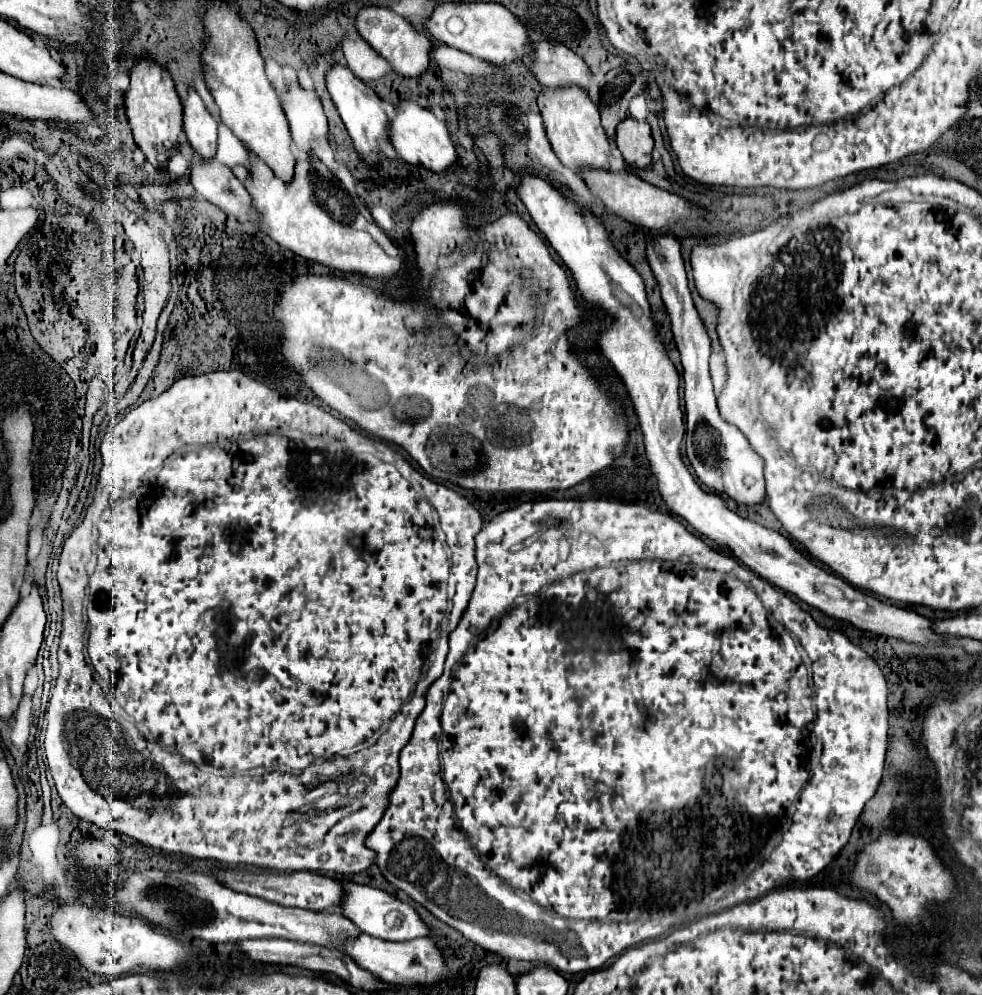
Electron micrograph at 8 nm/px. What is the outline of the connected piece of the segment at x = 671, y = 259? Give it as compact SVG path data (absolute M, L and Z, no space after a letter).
M666 233L646 243L646 259L650 269L660 285L664 307L672 321L672 333L676 347L682 359L684 383L686 383L686 455L692 463L696 477L712 491L726 493L738 505L756 507L764 503L764 459L750 447L748 439L730 423L726 423L716 405L716 397L712 391L712 381L708 373L708 357L710 357L710 337L704 329L704 323L694 307L684 259L680 255L680 243L674 235Z

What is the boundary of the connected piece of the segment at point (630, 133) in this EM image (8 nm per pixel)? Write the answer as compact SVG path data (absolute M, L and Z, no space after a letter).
M626 117L616 129L616 145L624 161L632 167L648 167L652 163L654 139L646 121Z

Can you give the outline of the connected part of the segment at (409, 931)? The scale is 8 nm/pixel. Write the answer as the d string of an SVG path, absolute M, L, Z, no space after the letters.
M342 883L344 885L344 905L342 905L342 915L346 915L362 933L370 937L378 937L384 941L410 941L418 937L428 937L430 929L428 925L420 919L420 915L404 901L388 895L386 891L366 887L366 885L356 885L356 883Z

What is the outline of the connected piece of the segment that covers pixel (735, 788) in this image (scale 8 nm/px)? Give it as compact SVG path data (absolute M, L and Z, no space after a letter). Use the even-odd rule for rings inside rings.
M544 499L544 501L528 501L528 503L522 503L522 505L516 505L516 507L512 507L512 509L508 509L508 511L502 511L502 513L500 513L500 515L496 515L496 517L494 517L494 519L492 519L492 521L490 521L490 523L488 523L488 525L486 525L486 527L484 527L484 529L482 529L482 531L480 531L480 533L478 533L478 535L476 535L476 561L478 561L478 577L476 577L476 587L474 587L474 591L472 591L472 597L470 597L470 603L468 603L468 607L466 607L466 611L464 611L464 615L462 615L462 619L460 619L460 623L458 623L458 627L456 627L456 629L454 629L454 631L452 631L452 633L450 633L450 653L448 653L448 655L447 655L447 658L446 658L446 661L445 661L445 665L444 665L444 673L443 673L443 674L442 674L442 677L440 677L440 678L438 678L438 681L434 681L434 683L432 683L432 685L431 685L431 686L430 686L430 691L428 691L428 697L426 697L426 707L424 707L424 711L422 711L422 713L420 713L420 717L418 717L418 719L416 719L416 725L414 725L414 733L412 733L412 737L410 737L410 741L408 741L408 745L406 745L406 747L404 747L404 749L402 749L402 753L400 753L400 779L398 779L398 785L396 785L396 789L394 789L394 791L392 791L392 793L390 793L390 805L388 805L388 809L386 809L386 813L384 813L384 817L382 817L382 819L380 819L380 823L378 823L378 825L376 825L376 827L374 827L374 831L372 831L372 833L370 833L370 835L368 835L368 839L366 839L366 845L368 845L368 847L370 847L370 849L374 849L374 851L376 851L376 853L378 853L378 857L376 857L376 863L378 863L378 867L380 867L380 871L382 871L382 875L384 875L384 877L386 877L386 879L388 879L388 881L390 881L390 883L392 883L392 885L394 885L394 887L396 887L396 889L402 889L402 891L404 891L404 893L408 893L408 895L410 895L410 897L412 897L412 899L414 899L414 901L416 901L416 903L420 903L420 905L424 905L424 907L426 907L426 909L428 909L428 911L430 911L430 913L432 913L432 915L434 915L434 917L438 917L438 919L440 919L440 921L444 921L444 923L448 923L448 925L450 925L450 927L454 927L454 929L456 929L456 931L460 931L460 933L462 933L462 935L464 935L464 937L466 937L466 939L470 939L470 941L474 941L474 943L476 943L476 945L480 945L480 947L484 947L484 949L486 949L486 951L492 951L492 953L496 953L496 955L502 955L502 957L506 957L506 959L520 959L520 961L532 961L532 963L538 963L538 965L546 965L546 967L552 967L552 969L556 969L556 971L560 971L560 973L588 973L588 971L596 971L596 969L600 969L600 967L604 967L604 963L606 963L606 961L610 961L610 959L612 959L612 957L616 957L616 955L620 955L620 953L622 953L622 951L626 951L626 949L630 949L630 947L634 947L634 945L640 945L640 943L644 943L644 941L650 941L650 939L658 939L658 937L660 937L660 935L664 935L664 933L668 933L668 931L672 931L672 927L680 927L680 925L686 925L686 923L690 923L690 921L694 921L694 919L700 919L700 917L704 917L704 915L710 915L710 913L720 913L720 911L724 911L724 909L730 909L730 907L734 907L734 905L740 905L740 903L748 903L748 901L756 901L756 899L758 899L758 897L764 897L764 895L766 895L766 893L770 893L770 891L774 891L774 889L780 889L780 887L786 887L786 885L792 885L792 883L798 883L798 881L806 881L806 879L810 879L810 877L814 877L814 875L818 875L818 873L820 873L820 871L822 871L822 869L824 869L824 867L826 867L826 865L828 865L828 863L830 863L830 861L832 861L832 859L834 859L834 857L836 857L836 855L838 855L838 851L840 851L840 849L842 849L842 847L844 847L844 845L846 845L846 843L848 843L848 839L850 839L850 831L852 831L852 827L854 827L854 823L856 823L856 819L858 819L858 817L860 817L860 813L862 813L862 809L864 809L864 805L866 805L866 801L868 801L868 799L870 799L870 797L872 797L872 795L874 795L874 793L876 793L876 789L878 789L878 785L880 785L880 777L882 777L882 769L884 769L884 755L886 755L886 747L888 747L888 741L886 741L886 739L888 739L888 737L886 737L886 735L888 735L888 705L886 705L886 697L888 697L888 687L886 687L886 679L884 679L884 675L882 675L882 671L880 671L880 667L878 667L878 665L876 665L876 661L874 661L874 659L872 659L872 657L868 657L868 655L866 655L866 653L864 653L864 651L862 651L862 649L860 649L860 647L856 647L856 645L854 645L854 643L850 643L850 639L848 639L848 637L844 637L844 635L842 635L842 633L838 633L838 631L830 631L830 629L824 629L824 627L820 627L820 625L818 625L818 623L816 623L816 621L814 621L814 619L812 619L812 617L810 617L810 615L808 615L808 613L806 613L806 611L802 611L802 609L800 609L800 607L798 607L798 605L796 605L796 603L794 603L794 601L792 601L792 599L788 599L788 595L786 595L786 593L782 593L782 591L778 591L778 587L774 587L774 585L770 585L770 583L768 583L768 581L764 581L764 579L762 579L762 577L756 577L756 573L752 573L752 571L750 571L750 569L748 569L748 567L744 567L744 565L742 565L742 563L738 563L738 561L736 561L736 559L732 559L732 557L731 557L731 556L729 556L729 555L723 555L723 553L722 553L722 552L719 552L719 551L718 551L718 550L715 550L715 549L712 549L712 547L709 547L709 546L708 546L708 545L707 545L707 544L706 544L706 542L705 542L705 541L704 541L704 540L703 540L703 539L700 539L700 537L696 537L696 535L692 535L692 533L690 533L690 532L689 532L689 531L688 531L688 530L687 530L687 529L686 529L686 527L684 527L684 526L683 526L683 525L682 525L682 524L681 524L681 523L680 523L680 522L679 522L679 521L678 521L678 520L677 520L677 519L676 519L676 518L675 518L675 517L673 517L673 516L670 516L670 515L662 515L662 513L658 513L658 511L650 511L650 509L646 509L646 507L642 507L642 505L622 505L622 503L612 503L612 501L604 501L604 499L588 499L588 501L582 501L582 499L560 499L560 501L558 501L558 499ZM522 595L536 595L536 597L528 597L528 599L526 599L526 601L524 601L524 603L518 603L518 605L516 605L516 607L515 607L515 608L513 608L513 609L512 609L512 607L514 607L514 601L516 601L516 597L522 597ZM606 597L612 597L612 601L620 601L620 605L608 605L608 613L604 613L604 617L592 617L592 613L590 613L590 605L604 605L604 601L606 601ZM588 613L590 613L590 621L576 621L576 617L588 617ZM786 627L788 627L788 629L790 629L790 627L794 627L794 635L792 635L792 633L790 633L790 631L788 631L788 629L786 629ZM794 639L798 639L798 641L800 641L800 645L802 645L802 647L804 647L804 649L806 649L806 653L808 653L808 657L810 657L810 661L812 661L812 667L814 667L814 673L812 673L812 675L814 675L814 677L812 677L812 679L814 679L814 687L816 687L816 693L814 693L814 709L816 709L816 713L814 713L814 715L812 715L812 689L810 689L810 687L808 687L808 671L806 671L806 667L804 667L804 663L802 663L802 655L800 655L800 651L798 651L798 647L796 647L796 641L794 641ZM818 739L820 739L820 741L822 741L822 747L824 747L824 749L822 749L822 757L820 757L820 765L816 765L816 767L814 767L814 769L810 769L810 753L812 753L812 749L814 749L814 745L816 745L816 741L818 741ZM439 741L440 741L440 757L442 757L442 771L444 771L444 781L442 781L442 777L440 777L440 776L441 776L441 763L440 763L440 757L439 757L439 749L438 749L438 745L439 745ZM626 851L630 851L630 853L632 853L632 855L630 855L630 859L628 859L628 855L626 855Z

